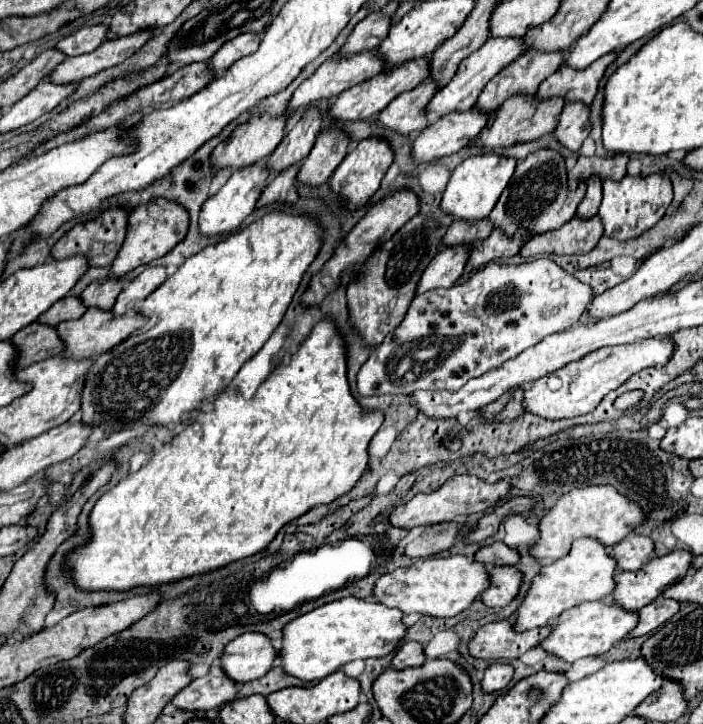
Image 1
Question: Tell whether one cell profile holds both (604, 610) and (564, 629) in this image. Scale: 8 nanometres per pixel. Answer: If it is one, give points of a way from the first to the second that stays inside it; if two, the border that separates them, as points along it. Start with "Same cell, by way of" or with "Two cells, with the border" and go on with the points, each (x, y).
Same cell, by way of (591, 624)

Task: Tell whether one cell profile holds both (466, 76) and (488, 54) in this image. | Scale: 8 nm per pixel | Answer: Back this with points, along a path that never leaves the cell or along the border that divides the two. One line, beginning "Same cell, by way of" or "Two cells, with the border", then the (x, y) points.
Same cell, by way of (478, 66)

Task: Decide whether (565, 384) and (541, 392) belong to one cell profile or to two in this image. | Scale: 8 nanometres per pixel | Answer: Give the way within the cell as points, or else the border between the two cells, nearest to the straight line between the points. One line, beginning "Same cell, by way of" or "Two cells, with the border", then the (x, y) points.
Same cell, by way of (560, 395), (542, 393)

